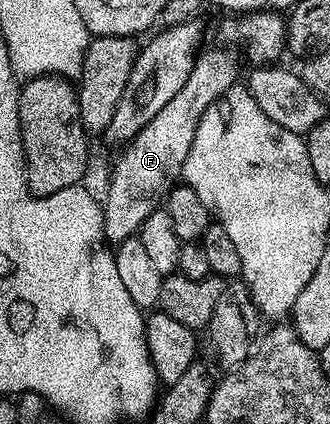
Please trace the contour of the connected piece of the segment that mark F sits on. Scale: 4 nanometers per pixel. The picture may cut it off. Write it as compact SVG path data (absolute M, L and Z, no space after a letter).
M204 49L192 66L191 74L174 99L155 116L154 120L137 133L128 143L118 160L103 200L104 234L108 243L116 244L134 237L141 224L153 209L156 209L157 197L180 177L182 164L190 154L198 122L203 112L238 83L239 68L232 51Z

